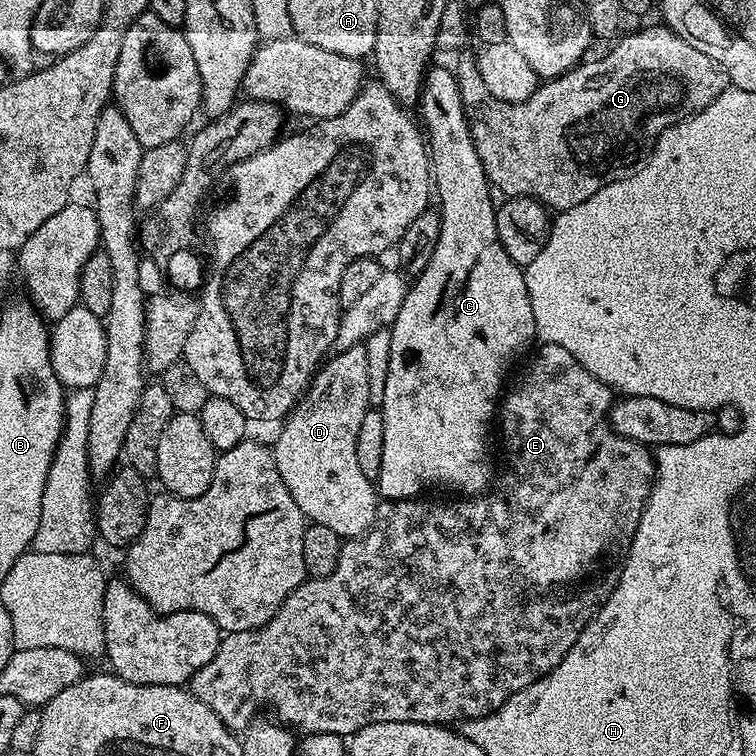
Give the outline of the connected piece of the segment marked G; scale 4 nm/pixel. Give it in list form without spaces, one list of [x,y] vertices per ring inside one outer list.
[[[657,22],[653,28],[642,29],[641,32],[632,32],[629,36],[627,34],[621,35],[611,45],[611,48],[612,52],[606,53],[605,56],[600,56],[597,60],[585,59],[569,69],[568,72],[562,73],[555,79],[549,79],[543,85],[542,94],[526,98],[526,102],[502,102],[502,98],[494,98],[494,94],[490,94],[486,82],[482,82],[482,74],[478,70],[476,60],[464,55],[459,57],[461,60],[454,64],[454,71],[458,90],[462,96],[464,113],[470,126],[470,134],[474,138],[474,150],[478,150],[478,158],[482,162],[484,173],[488,175],[488,183],[497,193],[504,192],[505,197],[534,198],[549,210],[555,210],[557,213],[565,212],[568,208],[578,206],[578,202],[586,202],[586,198],[598,194],[598,190],[602,190],[610,182],[619,180],[629,170],[635,169],[656,147],[656,139],[667,128],[674,126],[679,120],[685,120],[687,116],[693,116],[695,112],[701,112],[706,106],[710,106],[710,102],[714,102],[722,93],[727,92],[730,87],[728,74],[720,65],[714,63],[706,54],[702,54],[702,50],[694,50],[694,46],[690,46],[690,42],[686,42],[686,38],[674,34],[672,28],[660,22]]]

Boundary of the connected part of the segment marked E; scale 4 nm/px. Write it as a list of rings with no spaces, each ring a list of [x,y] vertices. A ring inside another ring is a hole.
[[[541,343],[540,349],[536,352],[536,357],[528,364],[528,369],[520,376],[520,381],[509,387],[503,393],[502,399],[498,404],[498,424],[500,420],[500,436],[504,439],[504,452],[508,455],[508,469],[504,472],[504,481],[500,484],[500,489],[489,491],[487,494],[473,496],[471,498],[452,498],[456,500],[424,500],[425,498],[413,498],[411,500],[384,500],[376,505],[376,517],[371,528],[364,533],[363,536],[348,538],[340,545],[340,553],[338,554],[338,562],[333,572],[326,574],[324,577],[315,577],[305,579],[303,584],[299,584],[293,592],[286,598],[286,602],[279,608],[270,618],[270,622],[266,622],[261,628],[254,630],[242,630],[241,632],[229,632],[223,637],[218,646],[218,650],[214,654],[214,658],[210,658],[210,662],[206,662],[206,666],[202,666],[191,678],[190,691],[193,696],[197,696],[206,706],[210,706],[210,710],[214,710],[214,714],[218,714],[218,718],[222,718],[222,722],[227,728],[231,728],[233,732],[240,734],[249,724],[253,723],[256,711],[263,704],[269,704],[276,711],[275,719],[279,723],[287,726],[289,729],[297,730],[301,728],[301,733],[311,734],[314,732],[329,732],[335,736],[351,737],[353,732],[362,730],[371,724],[378,722],[418,722],[419,724],[443,724],[445,726],[455,725],[457,722],[465,720],[477,720],[483,716],[490,715],[494,710],[502,707],[512,695],[518,690],[522,690],[526,686],[530,686],[536,680],[541,680],[547,676],[549,672],[554,670],[554,666],[558,666],[558,662],[562,662],[564,655],[570,650],[570,646],[574,646],[574,642],[578,642],[578,638],[582,634],[582,630],[586,627],[592,617],[596,615],[599,608],[608,600],[608,595],[614,590],[617,575],[624,563],[624,557],[632,548],[632,539],[638,530],[638,522],[644,513],[644,507],[648,504],[648,496],[652,493],[652,481],[656,474],[656,462],[653,453],[650,451],[649,445],[639,444],[630,438],[624,438],[622,434],[618,434],[613,430],[612,425],[608,422],[608,412],[614,403],[613,389],[604,384],[597,376],[590,374],[590,370],[586,370],[574,358],[574,354],[570,354],[570,350],[565,350],[563,346],[557,344]]]

